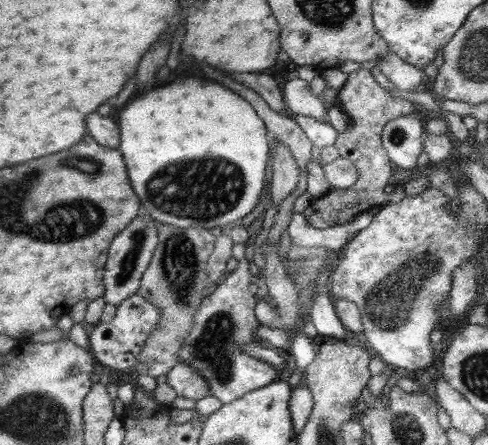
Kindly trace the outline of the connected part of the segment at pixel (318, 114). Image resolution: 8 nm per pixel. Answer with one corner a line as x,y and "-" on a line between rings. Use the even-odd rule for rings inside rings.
301,78
289,80
281,90
284,105
291,115
312,117
320,123
329,123
328,107
320,96
310,89
309,83

